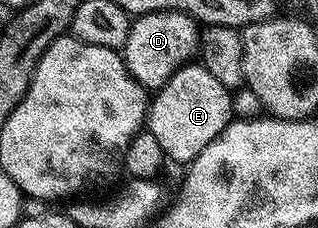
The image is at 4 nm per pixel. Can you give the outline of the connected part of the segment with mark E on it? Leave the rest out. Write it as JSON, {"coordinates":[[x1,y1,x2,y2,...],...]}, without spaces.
{"coordinates":[[201,64,180,67,153,95,148,106,148,128,171,163,193,162,208,144,212,144,212,140,221,136,234,114,231,97,231,91]]}

